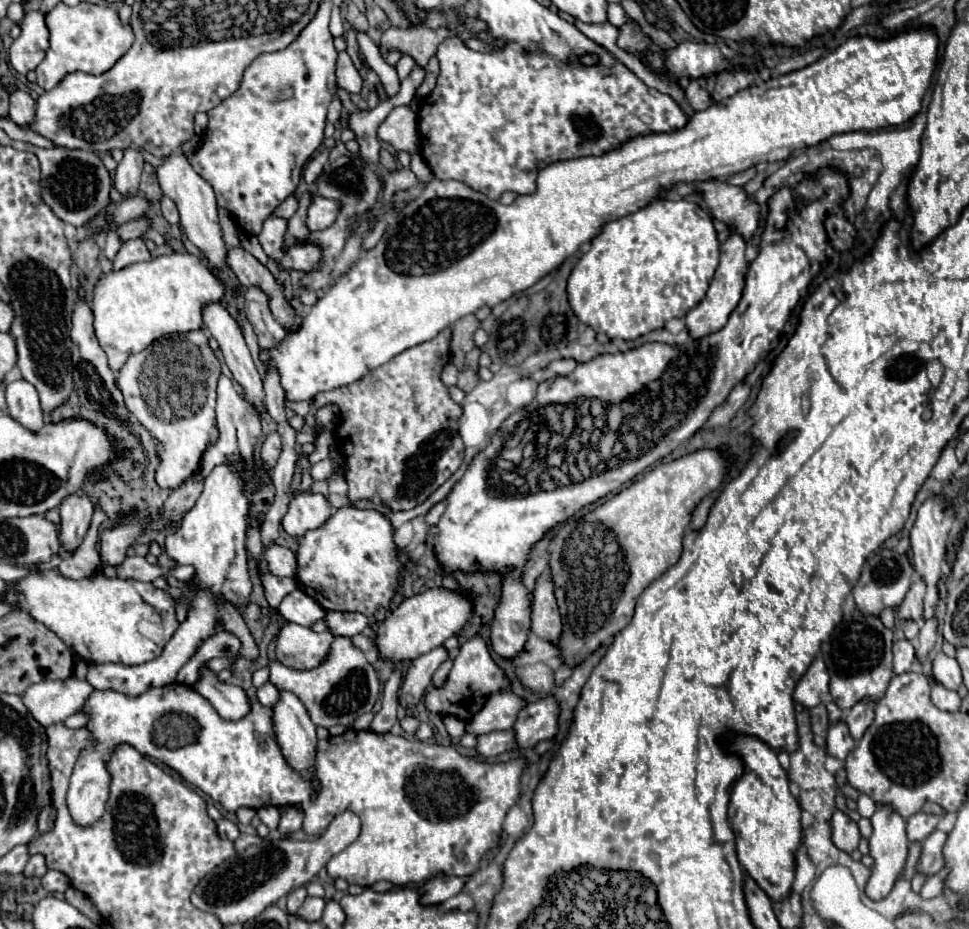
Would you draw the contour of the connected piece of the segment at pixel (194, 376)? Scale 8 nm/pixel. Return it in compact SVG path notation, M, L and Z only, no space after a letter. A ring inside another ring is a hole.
M190 331L180 335L168 335L154 341L144 351L130 355L118 373L118 389L124 395L126 409L134 415L158 441L160 441L160 465L156 469L156 483L160 487L178 487L194 471L200 469L202 453L208 445L218 439L214 409L216 409L216 381L220 377L220 361L208 347L208 337L204 331Z

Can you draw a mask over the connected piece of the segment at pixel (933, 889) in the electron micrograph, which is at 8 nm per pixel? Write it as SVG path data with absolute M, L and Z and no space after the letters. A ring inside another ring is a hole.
M944 867L944 869L942 869L938 875L930 877L930 879L924 883L924 887L922 887L922 891L920 891L922 899L932 899L932 897L938 897L938 895L942 895L942 891L944 891L944 885L942 885L942 881L944 881L946 873L948 873L948 869Z

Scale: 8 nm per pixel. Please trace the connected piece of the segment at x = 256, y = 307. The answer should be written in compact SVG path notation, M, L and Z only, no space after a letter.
M250 285L244 297L246 297L244 311L248 321L254 325L258 343L262 347L274 347L274 343L280 343L282 335L286 335L286 329L274 321L264 291L258 285Z

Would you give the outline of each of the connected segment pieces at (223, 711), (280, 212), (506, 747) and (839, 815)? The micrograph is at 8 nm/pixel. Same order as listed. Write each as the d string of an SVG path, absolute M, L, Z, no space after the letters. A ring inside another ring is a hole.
M204 671L194 687L200 695L204 695L214 705L218 715L222 715L228 721L242 719L252 711L252 703L246 691L238 685L220 683L216 679L216 673L212 671Z
M288 197L282 205L278 205L278 207L274 209L274 215L276 215L276 217L282 217L282 219L290 219L296 209L298 209L298 201L296 201L294 197Z
M494 731L478 737L476 751L480 757L496 757L504 751L512 751L514 747L514 735L512 731Z
M834 811L832 815L832 843L846 853L852 853L858 847L860 841L860 833L858 833L858 825L848 819L842 811Z

